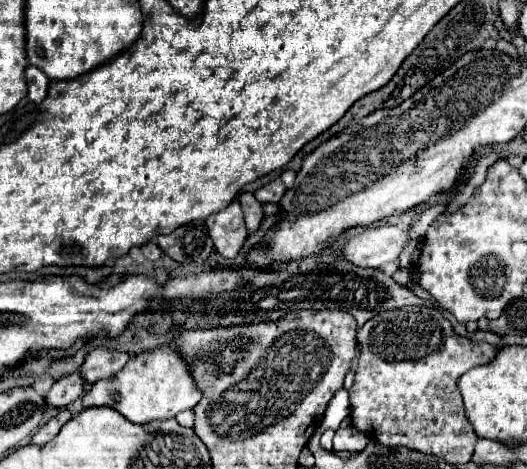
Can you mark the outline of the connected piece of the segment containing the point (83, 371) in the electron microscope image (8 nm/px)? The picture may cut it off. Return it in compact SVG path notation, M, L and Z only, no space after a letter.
M100 346L100 348L94 348L86 354L86 358L84 358L78 372L84 378L86 388L88 388L98 380L112 378L118 370L122 370L122 366L128 360L130 360L130 354L118 352L118 350L108 348L108 346Z

